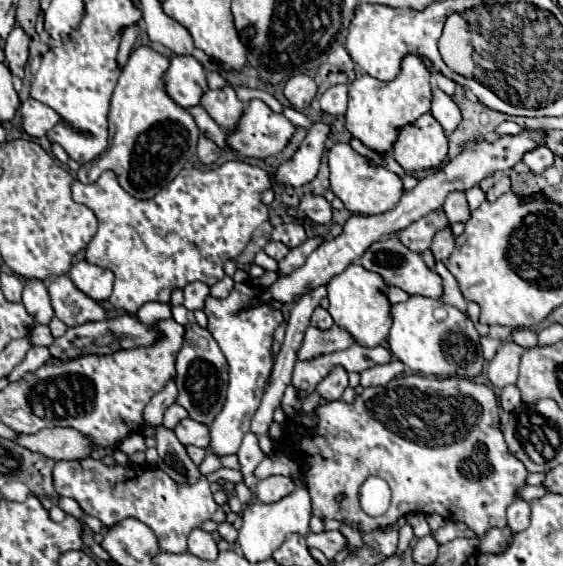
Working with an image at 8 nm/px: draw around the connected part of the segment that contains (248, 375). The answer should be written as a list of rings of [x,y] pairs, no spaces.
[[[235,284],[231,294],[225,300],[207,298],[205,300],[205,314],[209,318],[207,330],[213,334],[215,342],[223,350],[227,362],[229,362],[229,390],[227,390],[227,402],[221,410],[221,414],[215,418],[215,422],[209,426],[211,442],[209,450],[215,456],[229,456],[239,450],[239,444],[249,432],[249,422],[255,410],[259,408],[259,400],[263,396],[267,378],[273,368],[273,354],[271,354],[271,342],[275,328],[283,322],[283,316],[279,310],[273,310],[269,304],[247,308],[249,300],[259,294],[259,288],[251,288],[247,284]]]

